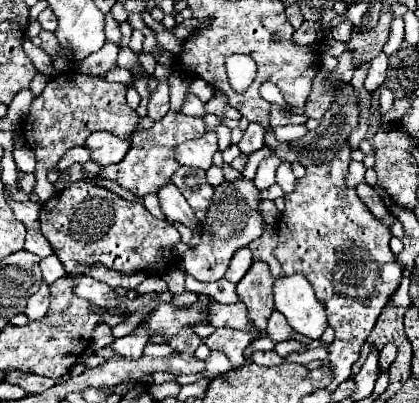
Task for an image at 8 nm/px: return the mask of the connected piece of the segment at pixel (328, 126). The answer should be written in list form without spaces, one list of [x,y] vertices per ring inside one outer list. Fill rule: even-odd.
[[[344,84],[342,90],[338,92],[332,108],[324,114],[324,118],[320,120],[320,126],[310,130],[304,138],[300,140],[294,140],[294,142],[278,142],[274,138],[274,134],[270,130],[266,130],[266,136],[264,136],[264,142],[266,146],[278,156],[282,158],[282,162],[300,162],[304,166],[310,166],[310,164],[322,164],[326,160],[330,160],[342,146],[342,142],[350,136],[350,132],[358,126],[358,96],[354,92],[354,88],[350,84]]]

